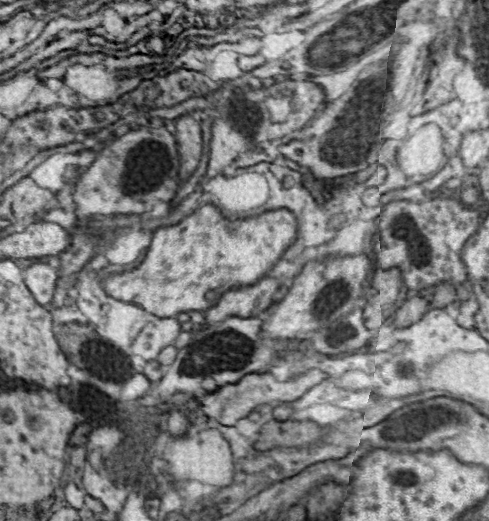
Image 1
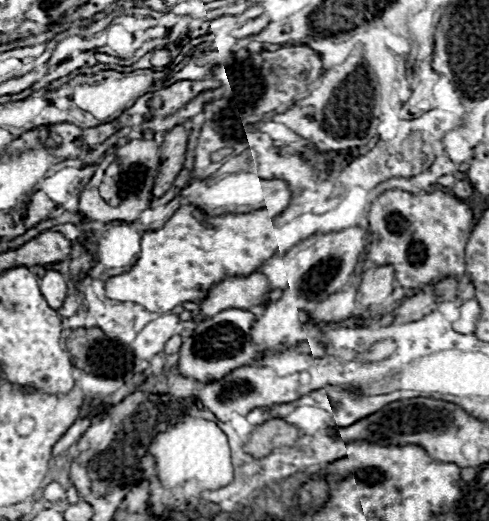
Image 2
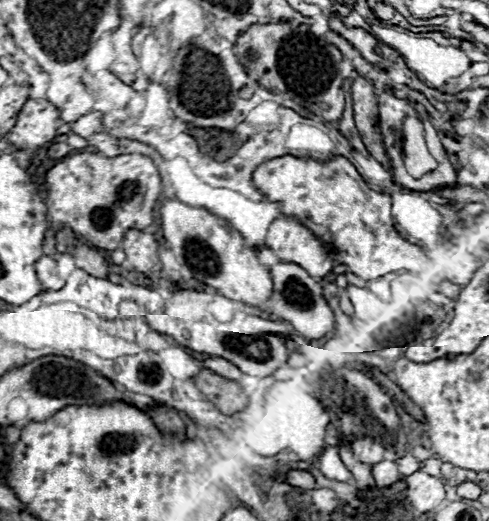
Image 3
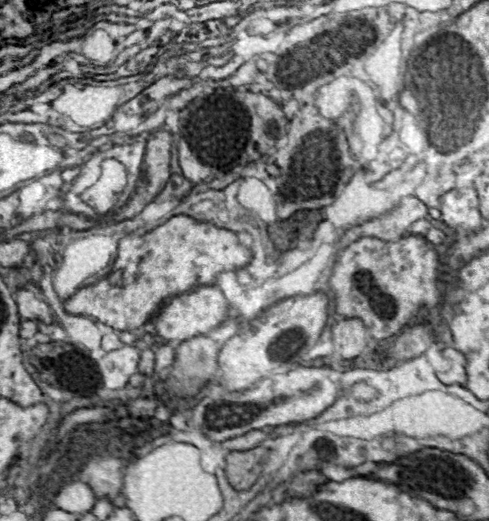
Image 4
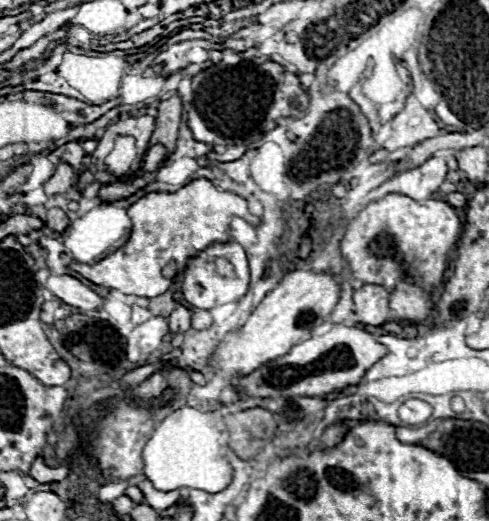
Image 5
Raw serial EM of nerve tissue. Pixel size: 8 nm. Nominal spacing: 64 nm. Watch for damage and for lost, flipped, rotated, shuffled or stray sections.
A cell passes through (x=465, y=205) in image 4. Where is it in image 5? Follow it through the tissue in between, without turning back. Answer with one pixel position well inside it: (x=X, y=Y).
(x=474, y=161)

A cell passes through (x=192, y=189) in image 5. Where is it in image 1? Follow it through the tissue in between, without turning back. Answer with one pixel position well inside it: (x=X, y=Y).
(x=191, y=266)

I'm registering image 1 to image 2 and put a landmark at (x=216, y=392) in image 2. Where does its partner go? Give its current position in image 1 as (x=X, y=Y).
(x=216, y=398)

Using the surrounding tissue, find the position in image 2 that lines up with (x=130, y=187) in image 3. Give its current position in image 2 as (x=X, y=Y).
(x=390, y=221)

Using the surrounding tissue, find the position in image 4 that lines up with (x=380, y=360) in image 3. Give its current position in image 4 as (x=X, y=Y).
(x=68, y=405)

